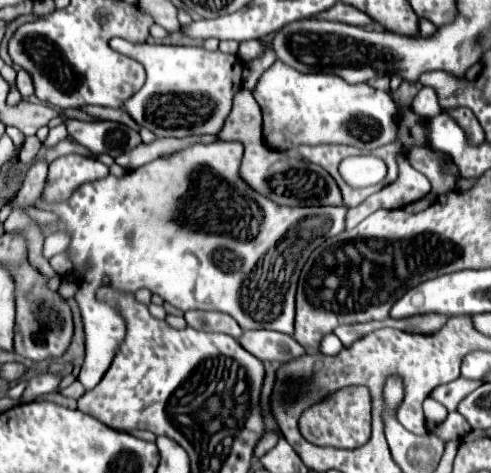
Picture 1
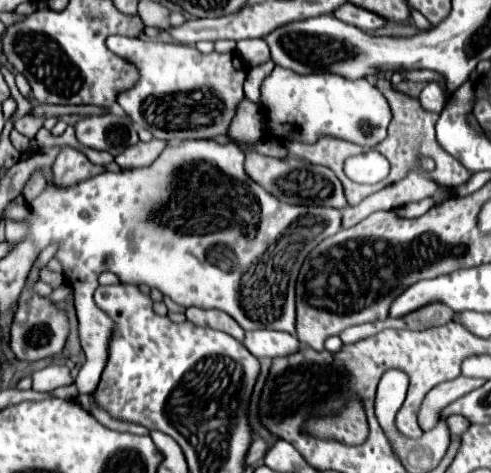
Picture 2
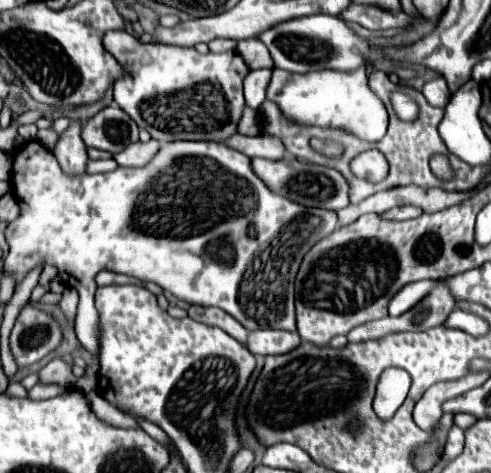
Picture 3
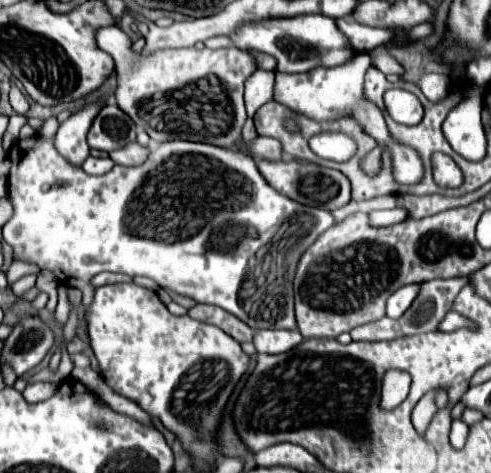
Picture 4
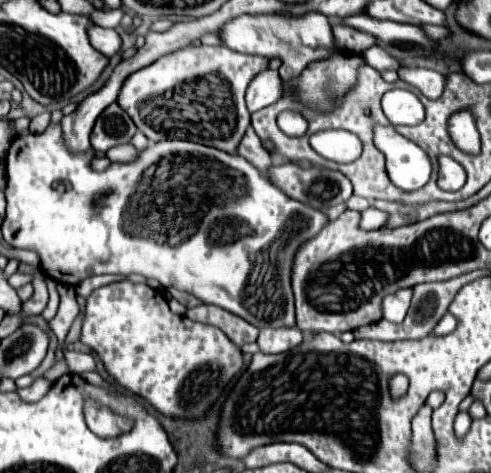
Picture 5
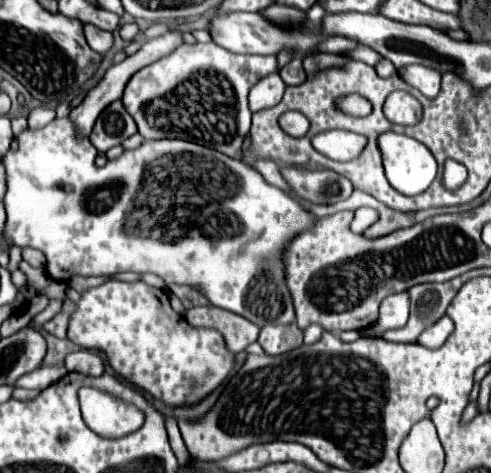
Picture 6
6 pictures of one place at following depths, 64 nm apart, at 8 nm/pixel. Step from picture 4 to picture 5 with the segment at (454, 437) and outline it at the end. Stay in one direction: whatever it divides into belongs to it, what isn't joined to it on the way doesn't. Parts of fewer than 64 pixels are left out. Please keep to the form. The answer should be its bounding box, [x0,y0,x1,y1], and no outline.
[454,410,472,438]

